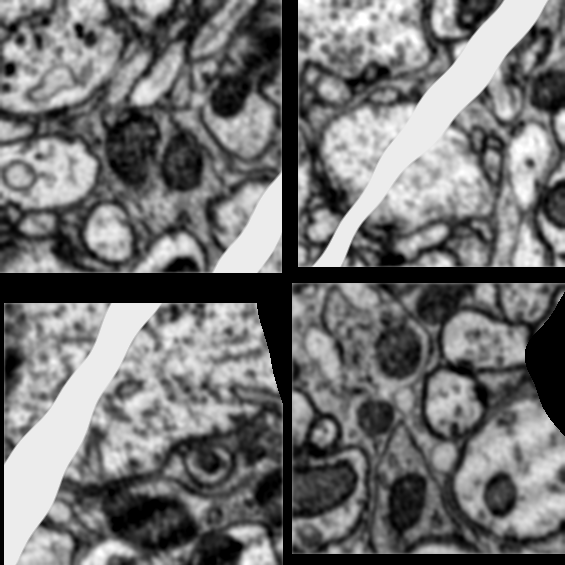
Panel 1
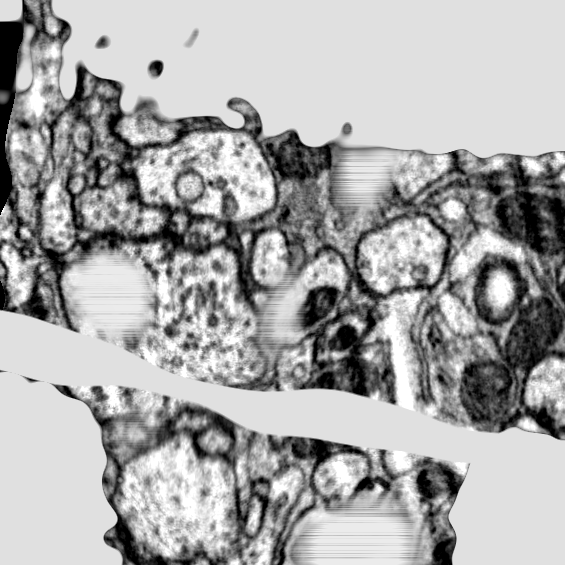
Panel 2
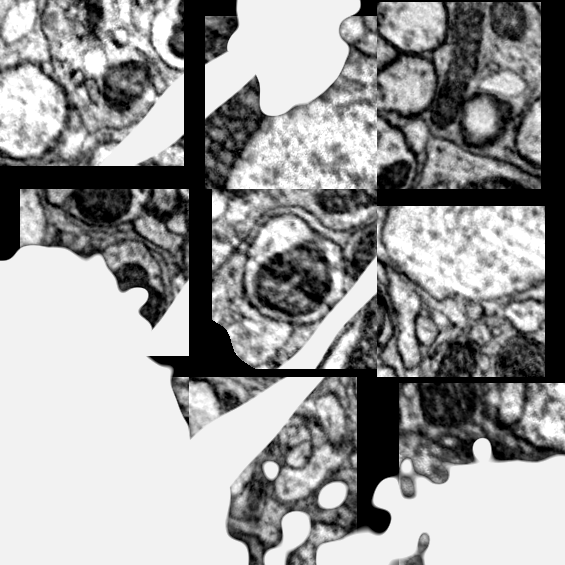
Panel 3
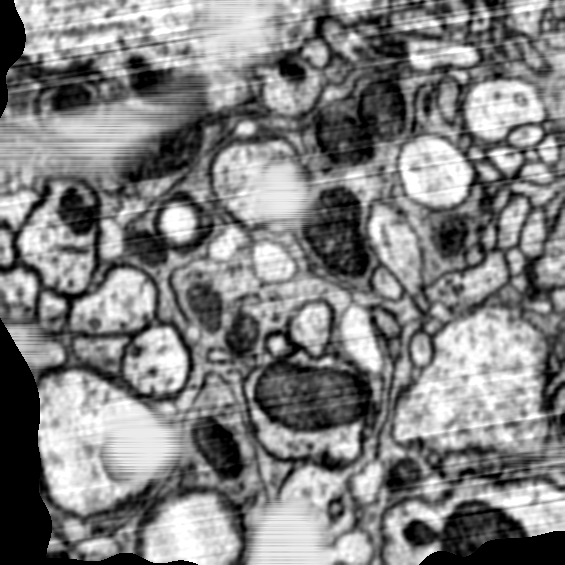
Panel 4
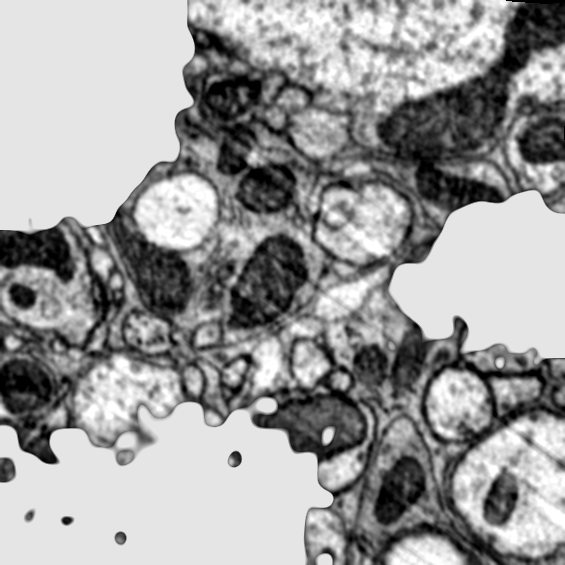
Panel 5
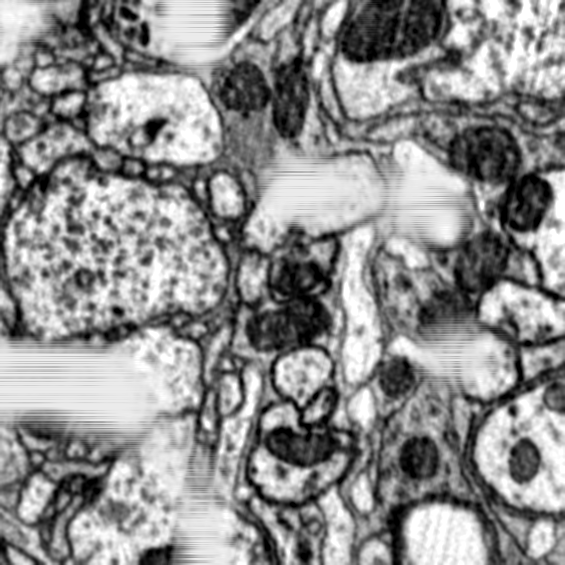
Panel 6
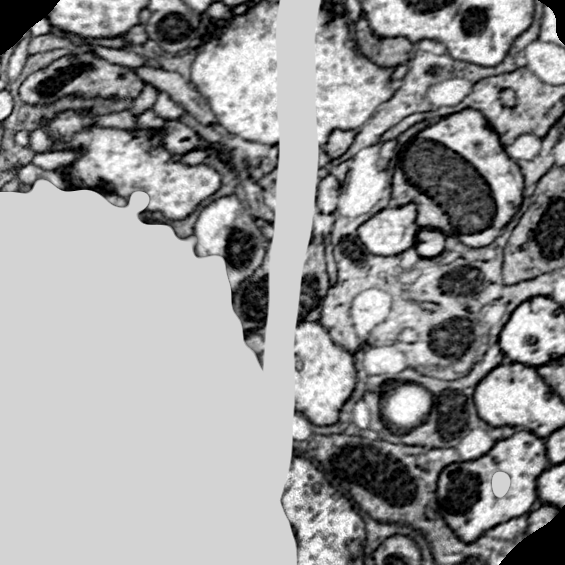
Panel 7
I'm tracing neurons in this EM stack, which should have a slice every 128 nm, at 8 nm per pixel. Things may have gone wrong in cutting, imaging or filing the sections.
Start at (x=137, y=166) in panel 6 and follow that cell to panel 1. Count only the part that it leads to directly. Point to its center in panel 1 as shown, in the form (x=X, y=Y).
(x=12, y=215)

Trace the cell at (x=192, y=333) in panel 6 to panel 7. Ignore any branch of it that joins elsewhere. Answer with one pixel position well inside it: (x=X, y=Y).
(x=172, y=82)

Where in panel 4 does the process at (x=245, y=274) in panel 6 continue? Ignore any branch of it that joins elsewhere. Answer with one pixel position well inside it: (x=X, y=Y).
(x=388, y=327)

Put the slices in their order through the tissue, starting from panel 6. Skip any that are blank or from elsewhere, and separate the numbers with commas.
6, 2, 1, 7, 4, 5, 3

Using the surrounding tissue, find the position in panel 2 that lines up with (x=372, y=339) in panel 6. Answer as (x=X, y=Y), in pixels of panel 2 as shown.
(x=419, y=405)

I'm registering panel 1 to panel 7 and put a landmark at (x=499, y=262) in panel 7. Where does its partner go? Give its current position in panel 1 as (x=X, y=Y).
(x=385, y=445)

